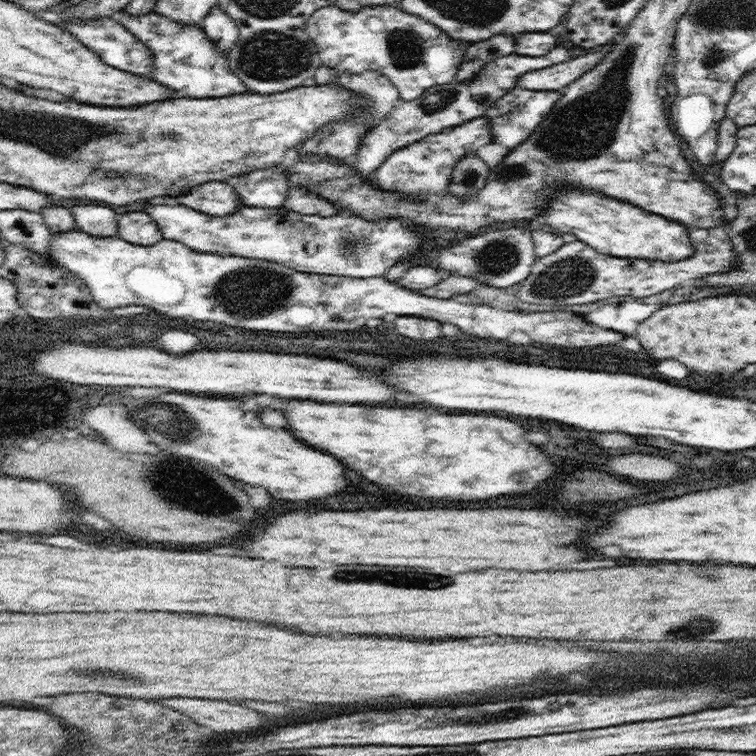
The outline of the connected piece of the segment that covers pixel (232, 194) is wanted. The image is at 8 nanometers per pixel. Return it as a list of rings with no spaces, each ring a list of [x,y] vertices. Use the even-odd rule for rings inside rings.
[[[210,181],[176,197],[180,205],[204,214],[225,217],[244,205],[236,189],[226,181]]]

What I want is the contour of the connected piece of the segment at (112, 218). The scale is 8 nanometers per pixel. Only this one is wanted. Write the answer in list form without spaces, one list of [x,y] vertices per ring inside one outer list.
[[[75,205],[71,209],[76,228],[97,237],[117,235],[118,215],[111,206]]]

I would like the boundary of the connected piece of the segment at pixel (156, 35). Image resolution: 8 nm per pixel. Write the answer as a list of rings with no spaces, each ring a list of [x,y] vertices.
[[[120,11],[117,18],[124,28],[127,28],[144,46],[151,50],[151,56],[154,57],[151,78],[154,81],[172,90],[184,90],[186,96],[190,98],[218,98],[247,92],[246,85],[230,70],[227,56],[208,38],[201,25],[178,24],[164,15],[154,14],[152,11],[149,14],[136,16]]]

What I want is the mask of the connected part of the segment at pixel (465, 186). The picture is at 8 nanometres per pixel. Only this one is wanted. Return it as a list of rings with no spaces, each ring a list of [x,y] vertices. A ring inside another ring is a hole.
[[[475,153],[465,154],[453,168],[449,193],[460,198],[476,196],[486,186],[489,169]]]

